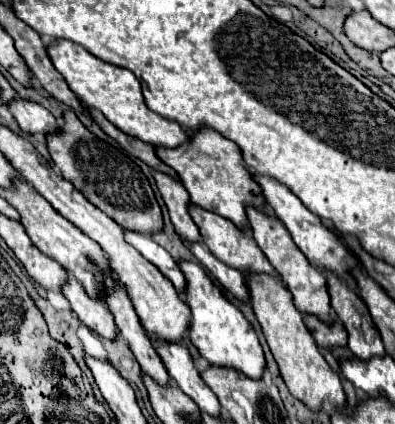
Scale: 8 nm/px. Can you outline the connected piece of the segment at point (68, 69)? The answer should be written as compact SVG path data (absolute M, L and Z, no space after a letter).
M53 40L47 44L47 54L57 68L57 72L65 78L67 86L75 92L75 96L87 104L89 108L97 108L105 114L105 118L115 124L125 134L131 134L151 146L165 146L175 148L183 142L187 142L187 132L167 118L159 118L153 110L149 110L143 104L141 94L141 82L125 68L117 68L113 64L105 64L103 60L89 54L83 46L71 42L71 40Z

